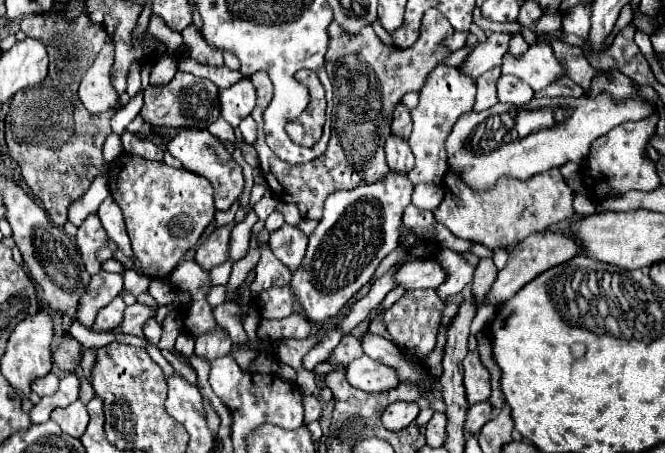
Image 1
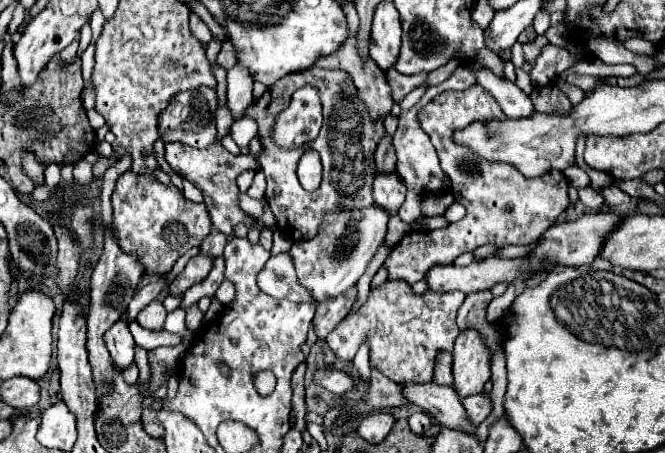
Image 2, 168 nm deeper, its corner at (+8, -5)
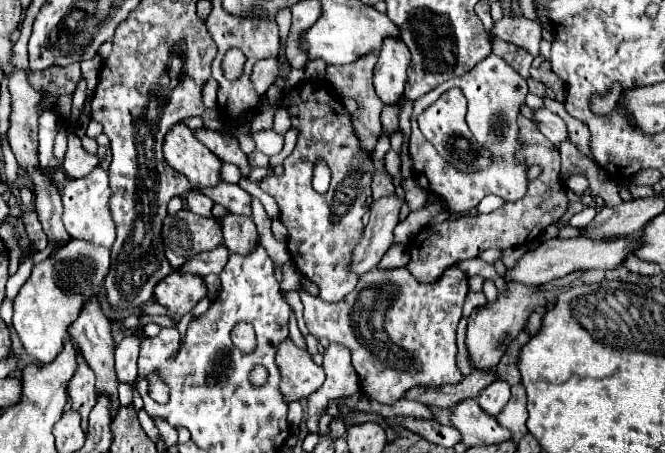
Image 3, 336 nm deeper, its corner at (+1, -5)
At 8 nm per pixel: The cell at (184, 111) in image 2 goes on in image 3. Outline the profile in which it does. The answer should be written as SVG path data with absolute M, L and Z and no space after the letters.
M200 128L196 130L196 136L200 142L204 142L222 162L230 162L230 164L236 164L240 170L242 170L242 176L250 176L252 172L252 166L248 162L248 154L244 154L238 146L238 140L234 136L228 136L228 134L220 134L220 132L214 132L214 130L208 130L208 128Z

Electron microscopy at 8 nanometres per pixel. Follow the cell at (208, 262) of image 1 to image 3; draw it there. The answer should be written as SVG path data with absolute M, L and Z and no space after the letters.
M170 272L154 286L154 302L166 308L166 316L178 322L194 304L206 296L206 286L200 276Z

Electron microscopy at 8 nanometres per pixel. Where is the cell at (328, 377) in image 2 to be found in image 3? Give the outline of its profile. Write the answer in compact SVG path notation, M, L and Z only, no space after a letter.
M292 338L282 340L278 344L276 364L282 374L280 394L286 404L290 404L294 400L302 400L308 394L316 392L326 378L324 370L320 366L316 366L312 362L310 354L304 348L296 346L292 342Z

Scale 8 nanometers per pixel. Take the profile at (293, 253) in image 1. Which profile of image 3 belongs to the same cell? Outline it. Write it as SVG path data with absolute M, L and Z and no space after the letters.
M454 264L450 266L436 282L422 284L418 282L408 268L380 270L372 268L370 272L358 278L354 292L336 304L328 304L322 298L300 290L300 300L304 304L304 320L308 332L314 336L324 336L328 342L338 342L350 348L352 366L360 378L360 390L366 398L380 404L392 406L402 400L404 394L414 388L438 388L446 384L458 384L464 376L456 366L456 326L462 318L462 304L468 292L466 274Z

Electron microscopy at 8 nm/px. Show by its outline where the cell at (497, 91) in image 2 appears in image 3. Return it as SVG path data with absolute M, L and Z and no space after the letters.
M548 108L534 112L538 118L538 130L552 142L552 144L562 144L568 138L566 124L560 116L552 114Z

